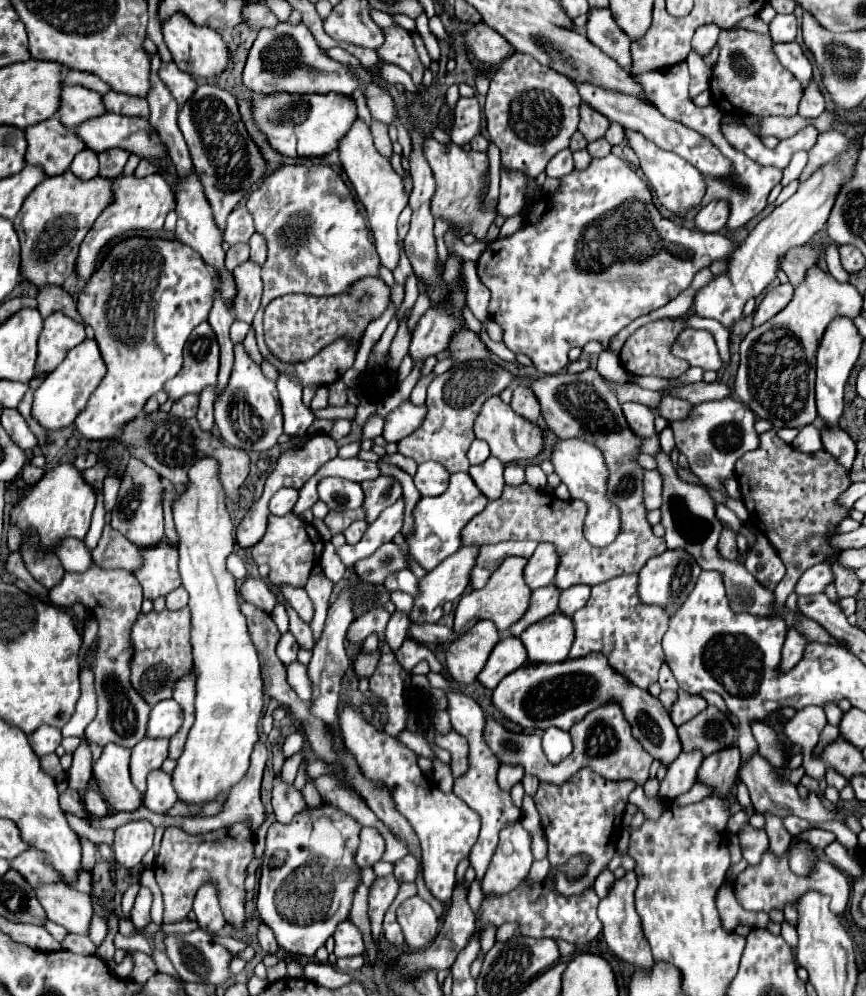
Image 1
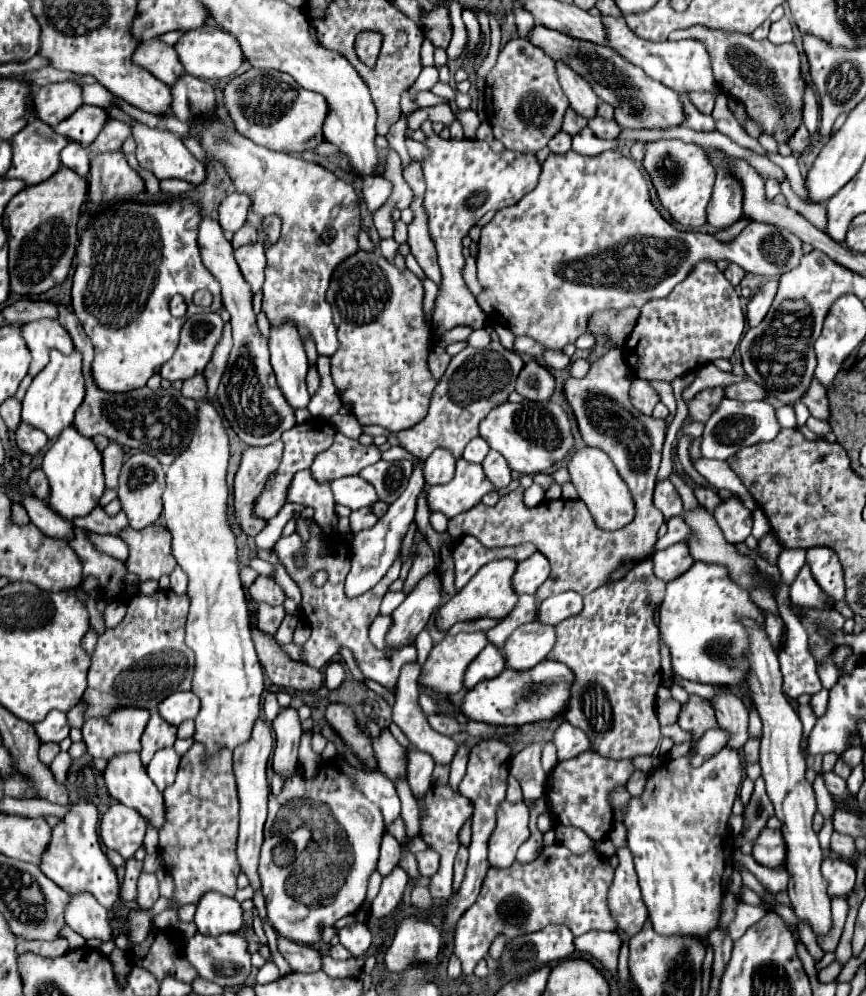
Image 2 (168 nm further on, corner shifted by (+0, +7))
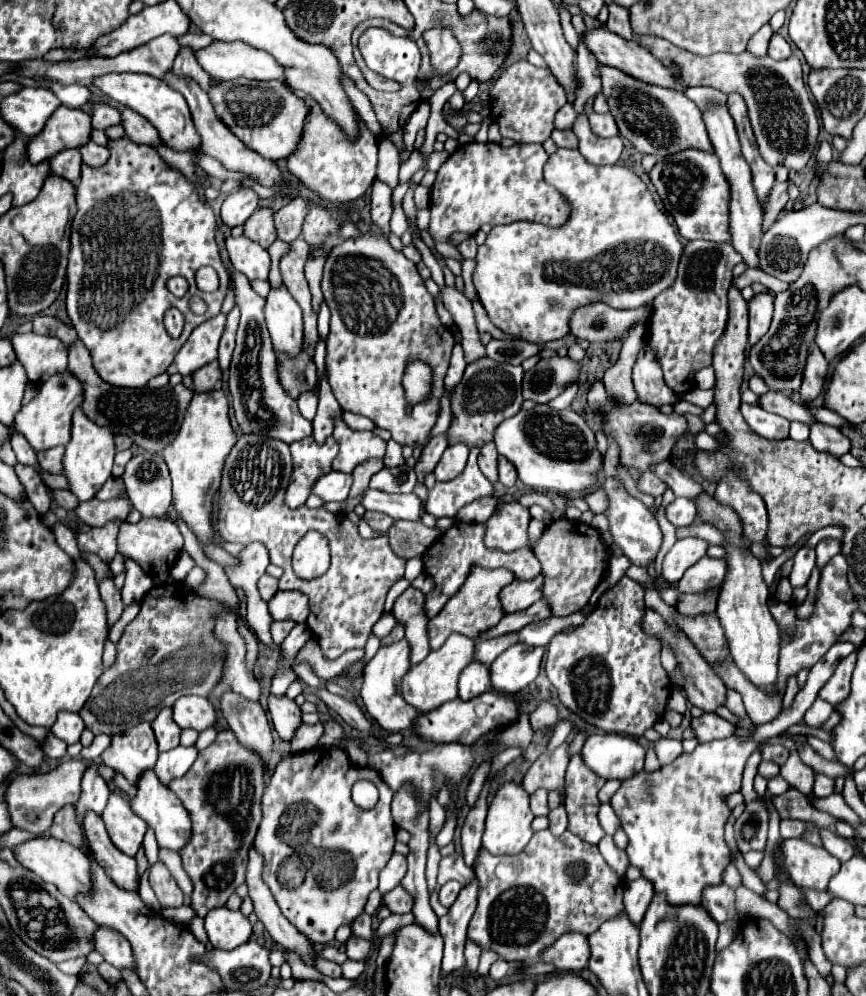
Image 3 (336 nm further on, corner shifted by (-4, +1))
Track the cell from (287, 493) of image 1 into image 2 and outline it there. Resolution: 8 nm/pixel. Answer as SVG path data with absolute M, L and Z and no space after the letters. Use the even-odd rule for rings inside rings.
M298 471L288 487L286 501L292 503L302 503L314 509L314 521L320 525L322 533L326 537L334 537L336 525L338 525L338 515L334 511L334 499L332 491L326 483L314 483L310 471Z

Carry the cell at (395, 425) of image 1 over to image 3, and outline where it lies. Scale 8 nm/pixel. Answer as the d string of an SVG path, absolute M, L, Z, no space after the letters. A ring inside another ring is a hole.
M366 231L358 237L346 239L334 245L328 253L322 277L322 293L324 301L330 307L330 335L326 339L326 367L330 375L330 385L336 401L342 411L352 411L364 417L370 417L380 429L388 429L392 439L400 445L408 447L424 447L430 441L430 431L436 425L440 413L440 399L444 395L444 377L448 371L450 355L452 355L452 331L440 323L440 317L434 309L434 299L424 287L424 279L420 277L416 265L408 261L402 251L396 251L382 233ZM410 357L422 357L430 361L434 369L434 395L430 401L416 405L412 413L406 413L406 403L402 397L402 373L406 369L406 361Z

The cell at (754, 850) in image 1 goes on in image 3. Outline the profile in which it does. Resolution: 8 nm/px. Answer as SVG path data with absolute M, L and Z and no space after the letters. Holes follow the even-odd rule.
M784 839L782 853L786 853L786 873L794 885L814 891L826 891L832 875L840 871L840 861L824 847L798 839Z

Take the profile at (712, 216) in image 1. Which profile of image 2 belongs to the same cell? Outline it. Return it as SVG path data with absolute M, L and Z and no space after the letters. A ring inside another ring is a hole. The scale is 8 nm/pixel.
M718 171L712 199L708 203L708 225L710 227L730 227L742 217L742 187L734 183L726 175L726 171Z

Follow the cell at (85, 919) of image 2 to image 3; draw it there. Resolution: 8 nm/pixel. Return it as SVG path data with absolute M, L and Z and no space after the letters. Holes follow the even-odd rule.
M100 927L98 933L94 933L94 945L96 951L104 957L104 961L114 965L116 969L132 969L132 971L136 969L132 947L120 933Z

